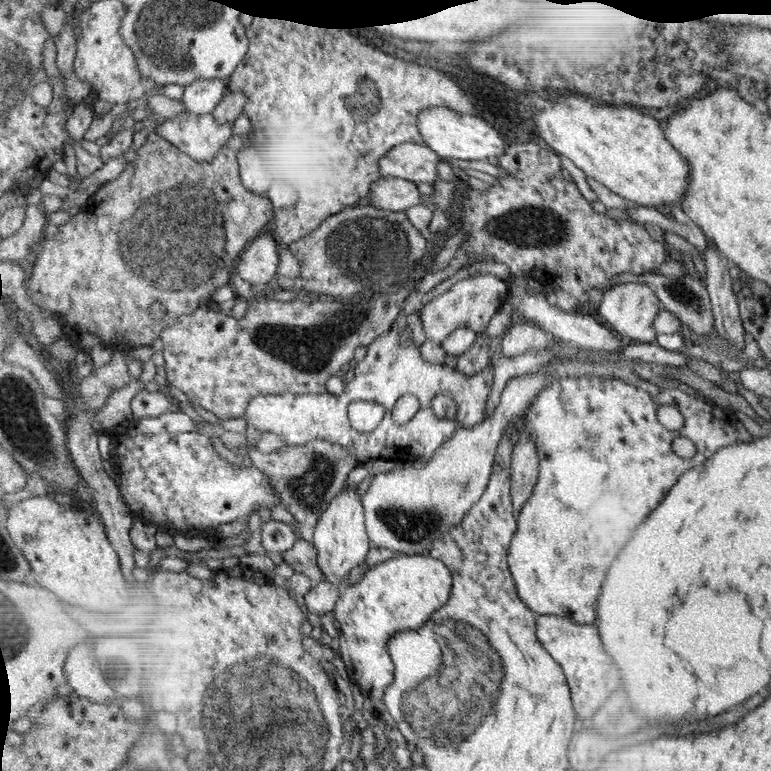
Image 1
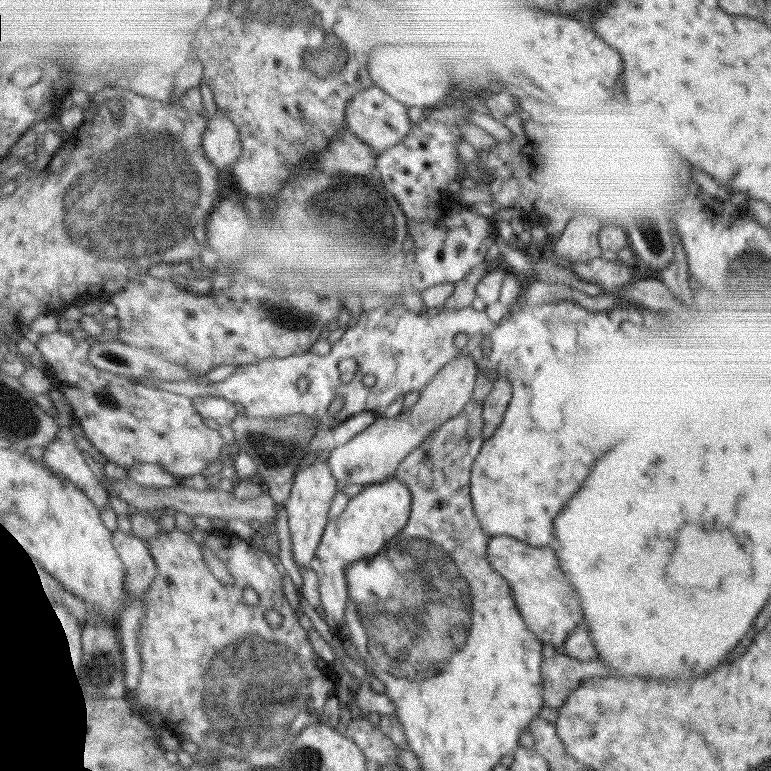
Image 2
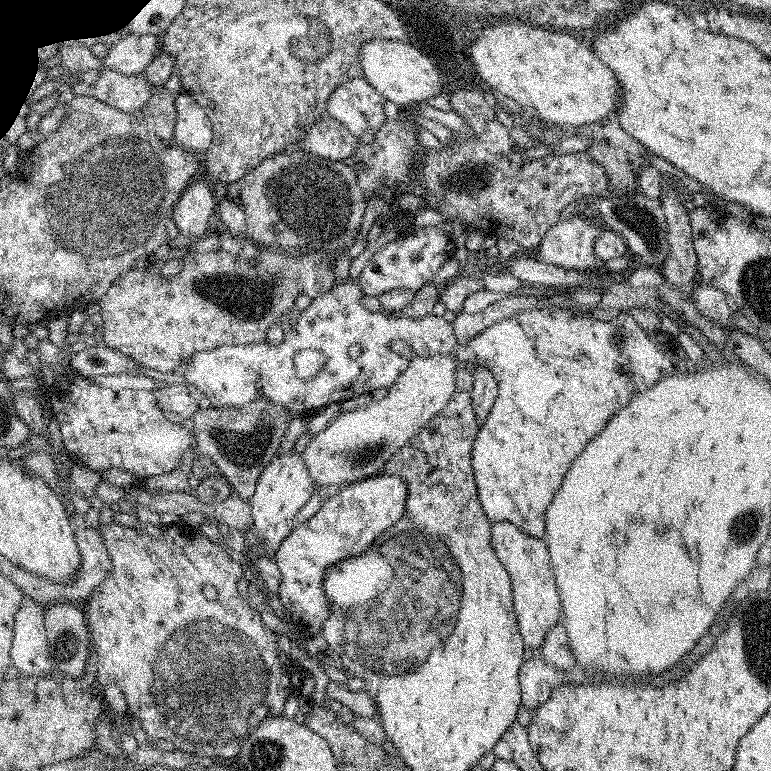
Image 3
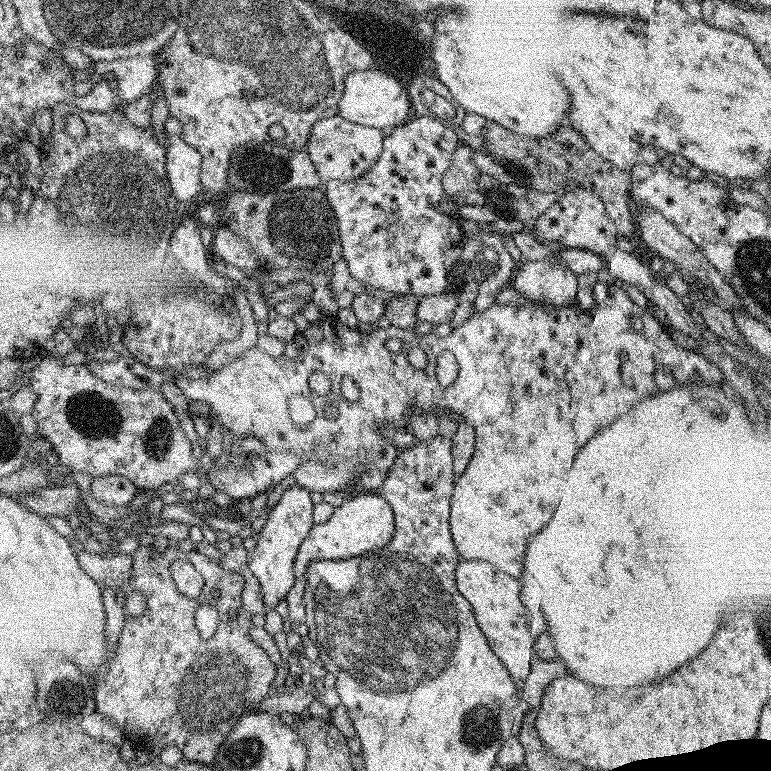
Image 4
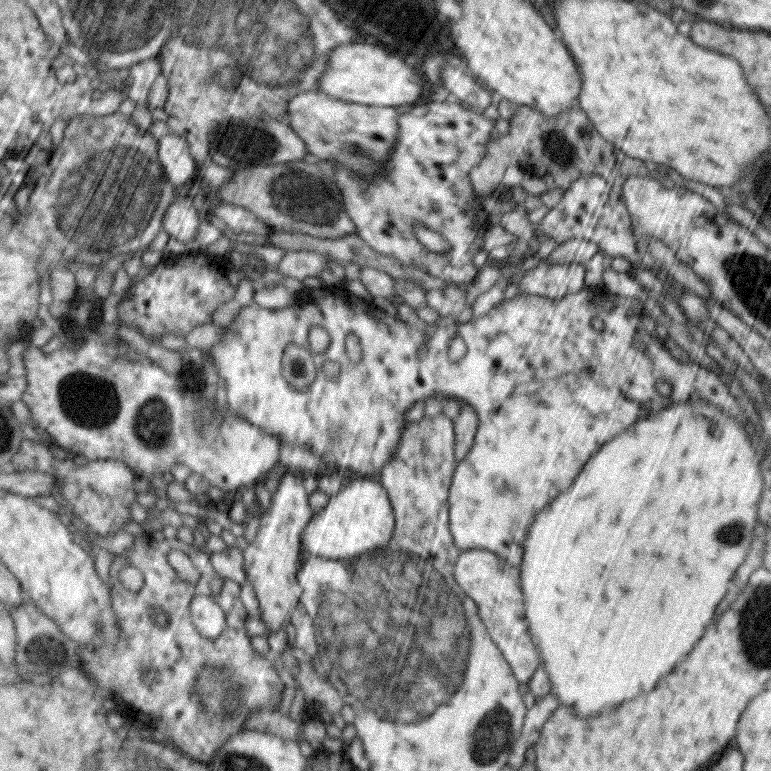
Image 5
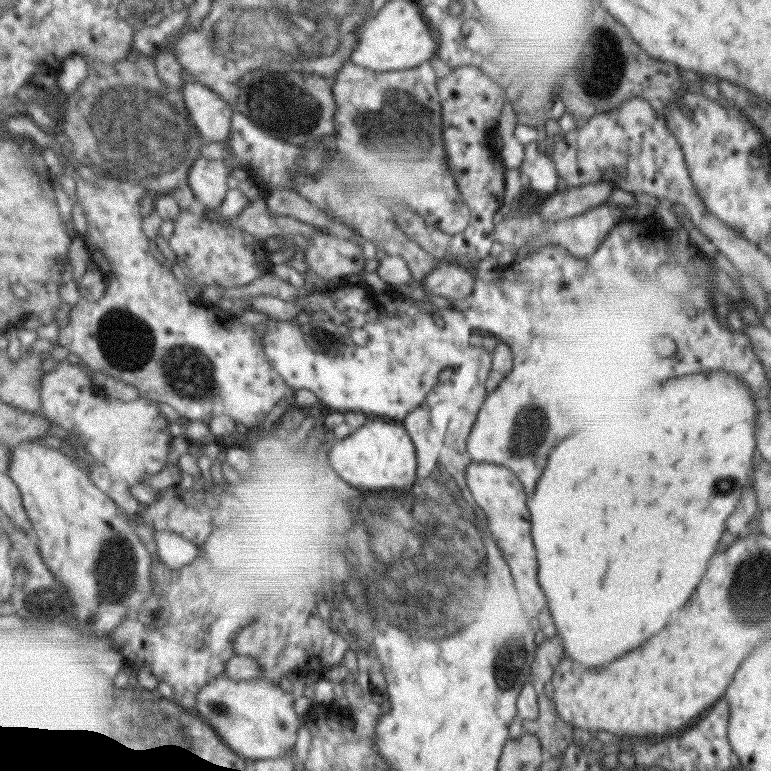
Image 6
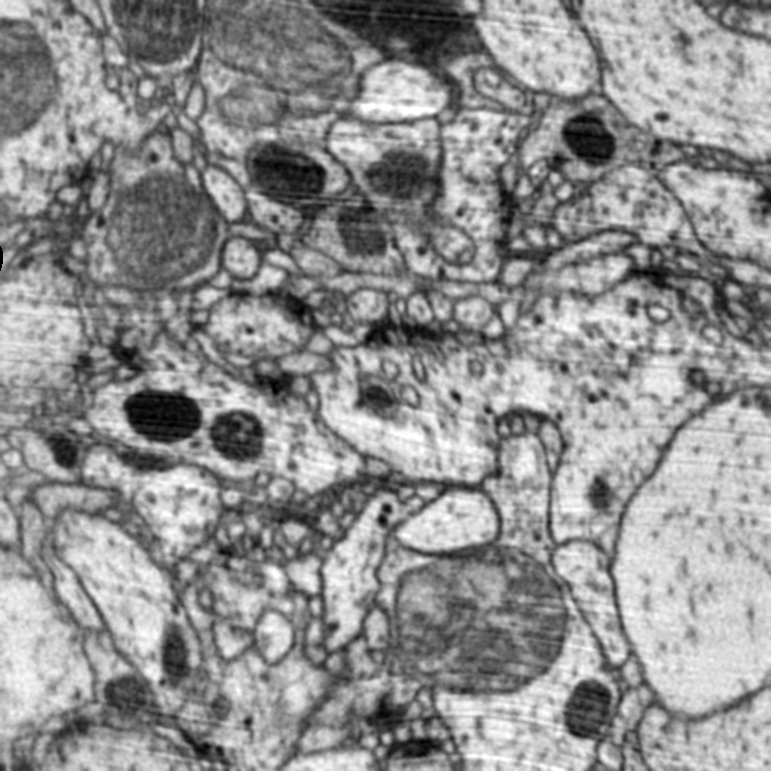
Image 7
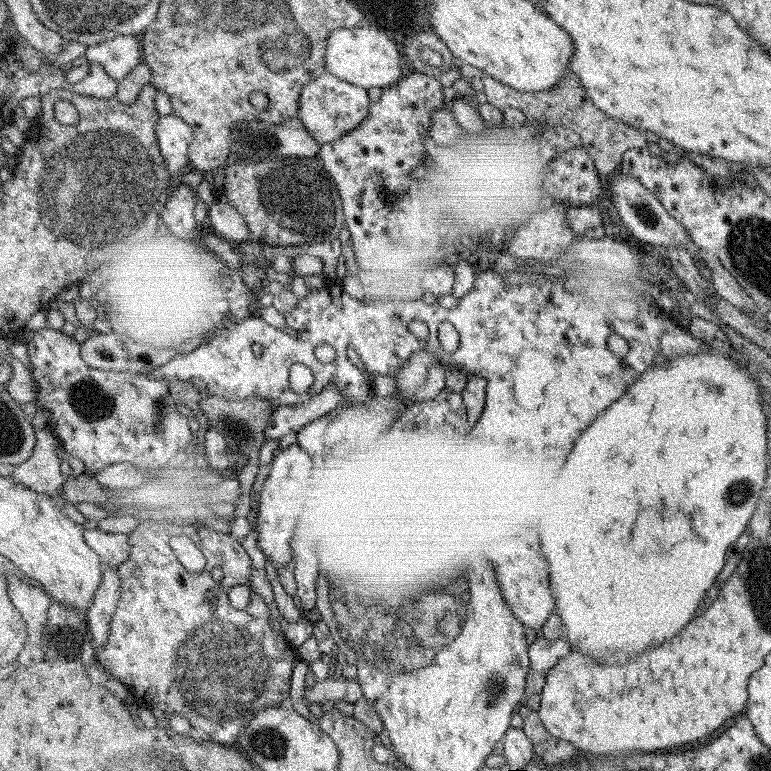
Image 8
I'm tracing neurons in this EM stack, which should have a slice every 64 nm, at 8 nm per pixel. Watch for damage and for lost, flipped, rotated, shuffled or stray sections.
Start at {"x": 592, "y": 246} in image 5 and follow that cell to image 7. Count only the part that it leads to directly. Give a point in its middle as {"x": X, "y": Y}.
{"x": 595, "y": 247}

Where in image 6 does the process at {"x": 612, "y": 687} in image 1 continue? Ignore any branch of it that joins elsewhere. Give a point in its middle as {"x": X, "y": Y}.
{"x": 505, "y": 500}

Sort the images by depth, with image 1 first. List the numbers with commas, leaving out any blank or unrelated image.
1, 3, 2, 8, 4, 5, 7, 6

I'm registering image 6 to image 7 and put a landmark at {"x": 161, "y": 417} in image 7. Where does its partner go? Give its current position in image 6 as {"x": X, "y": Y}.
{"x": 125, "y": 343}

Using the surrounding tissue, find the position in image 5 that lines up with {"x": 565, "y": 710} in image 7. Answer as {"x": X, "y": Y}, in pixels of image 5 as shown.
{"x": 469, "y": 743}

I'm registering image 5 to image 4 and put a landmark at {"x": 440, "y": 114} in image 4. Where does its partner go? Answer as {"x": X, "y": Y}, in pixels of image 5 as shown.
{"x": 472, "y": 101}

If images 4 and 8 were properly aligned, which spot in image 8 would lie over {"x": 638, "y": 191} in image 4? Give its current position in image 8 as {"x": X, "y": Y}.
{"x": 625, "y": 176}

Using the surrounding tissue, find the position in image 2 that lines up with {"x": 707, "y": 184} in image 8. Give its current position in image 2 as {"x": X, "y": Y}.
{"x": 714, "y": 211}

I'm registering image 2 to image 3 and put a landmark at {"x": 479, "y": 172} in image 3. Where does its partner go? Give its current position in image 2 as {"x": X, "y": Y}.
{"x": 506, "y": 163}

